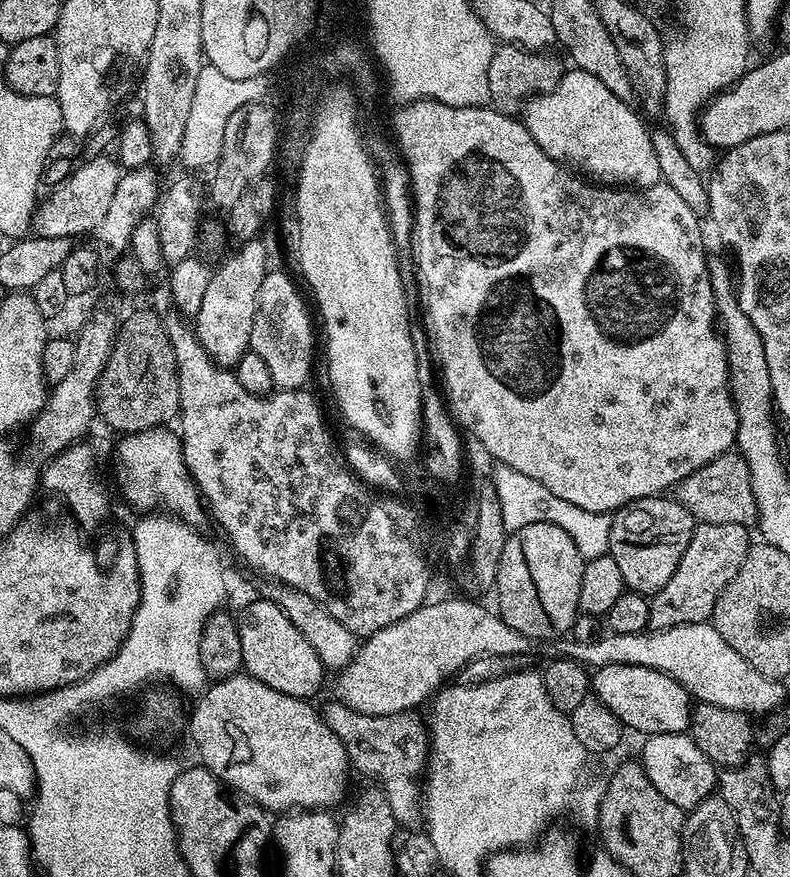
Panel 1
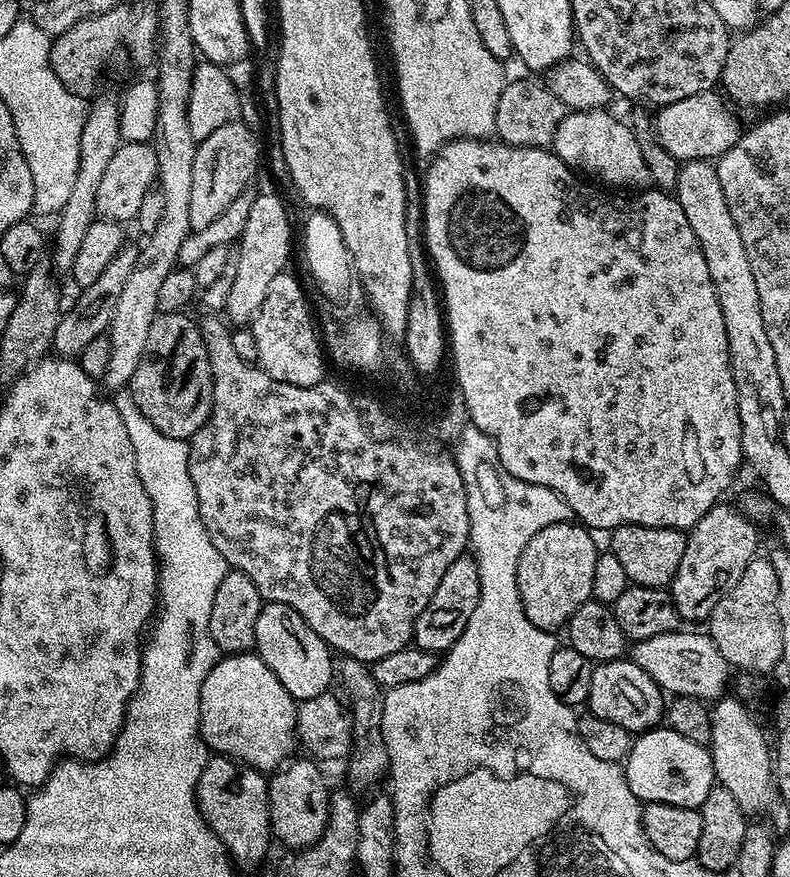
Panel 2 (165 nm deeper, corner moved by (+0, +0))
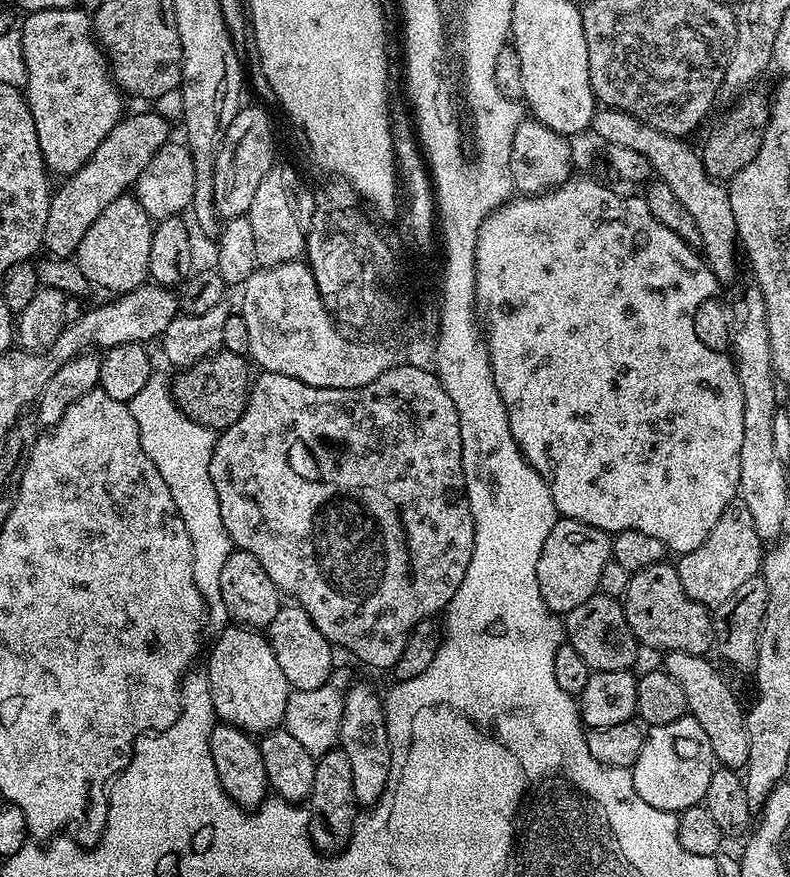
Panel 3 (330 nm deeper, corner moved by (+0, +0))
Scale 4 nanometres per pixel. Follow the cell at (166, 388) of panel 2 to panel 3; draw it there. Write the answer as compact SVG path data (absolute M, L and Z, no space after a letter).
M219 351L191 364L189 368L177 371L171 381L172 399L194 422L213 430L228 428L246 410L248 390L252 386L253 373L248 373L249 361L233 352Z

